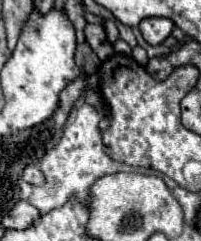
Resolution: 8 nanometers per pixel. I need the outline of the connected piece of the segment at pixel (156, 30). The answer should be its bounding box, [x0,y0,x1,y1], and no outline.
[139,17,173,45]

